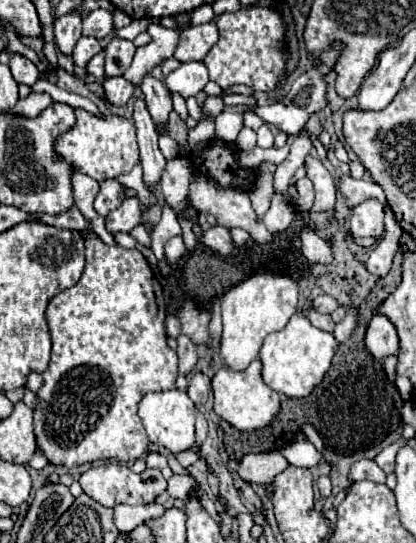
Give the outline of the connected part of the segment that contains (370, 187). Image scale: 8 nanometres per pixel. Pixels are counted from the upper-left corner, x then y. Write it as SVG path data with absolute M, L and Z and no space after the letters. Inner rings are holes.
M351 176L341 180L339 190L347 198L347 206L357 206L363 200L369 200L371 194L383 194L383 188L379 184L367 180L355 180Z

